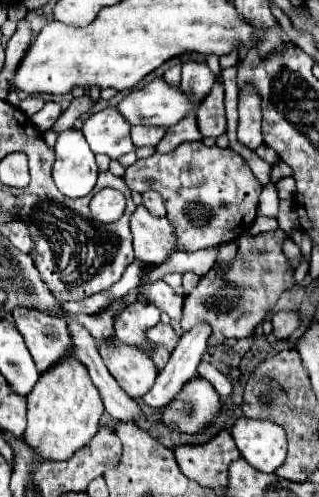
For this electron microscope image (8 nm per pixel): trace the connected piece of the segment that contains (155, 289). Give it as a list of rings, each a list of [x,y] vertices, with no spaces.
[[[151,266],[141,268],[141,292],[137,302],[147,302],[157,306],[161,312],[167,312],[173,320],[181,320],[181,308],[183,308],[183,296],[177,296],[171,286],[163,280],[147,280],[151,272]]]

